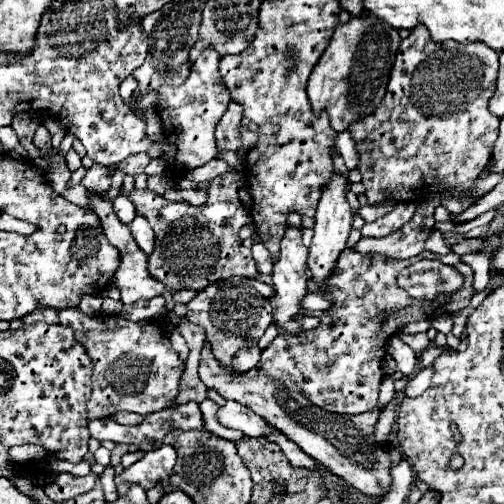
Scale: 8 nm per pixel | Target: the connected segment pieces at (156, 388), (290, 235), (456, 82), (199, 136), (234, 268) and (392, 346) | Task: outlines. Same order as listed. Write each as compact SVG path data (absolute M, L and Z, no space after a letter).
M76 307L60 311L60 323L74 329L76 341L86 347L94 363L94 379L100 387L92 389L88 419L104 419L116 411L132 411L144 417L152 411L174 407L182 377L182 363L158 323L132 323L118 315L88 317Z
M290 227L282 239L282 249L280 249L280 259L274 263L274 271L272 271L272 279L274 279L274 297L270 299L272 307L274 307L274 321L276 327L284 333L290 335L298 335L302 329L302 325L296 321L296 317L302 317L302 299L308 295L308 247L304 247L302 243L302 233L294 227Z
M424 25L410 31L396 53L388 91L380 107L370 117L350 125L360 155L358 169L362 173L362 185L366 187L366 197L372 205L380 201L420 203L426 193L446 193L454 187L462 191L472 189L472 183L488 165L498 137L500 119L488 111L488 101L496 89L498 67L498 53L484 43L432 43Z
M208 47L196 59L196 63L192 63L190 77L186 79L186 83L180 85L178 89L170 89L168 93L164 93L162 95L164 103L156 105L166 135L164 143L176 147L176 161L170 161L170 165L166 167L176 177L212 161L218 153L214 131L230 103L228 87L224 87L224 79L218 71L218 61L220 61L218 53Z
M226 171L212 183L200 185L200 189L208 191L210 199L210 203L204 207L194 207L186 201L168 203L164 197L150 197L150 191L138 189L128 195L134 205L140 203L142 209L136 207L136 213L144 213L156 233L156 249L148 257L148 271L154 279L170 289L202 291L210 283L232 275L254 277L258 273L251 249L246 249L238 237L240 227L252 223L252 217L238 197L240 185L242 177L236 171Z
M392 335L388 339L386 351L396 359L398 371L402 371L404 375L412 375L416 371L416 367L418 367L418 355L398 335Z

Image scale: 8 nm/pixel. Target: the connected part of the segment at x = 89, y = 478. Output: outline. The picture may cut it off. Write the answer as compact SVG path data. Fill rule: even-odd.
M60 473L56 483L58 483L58 495L60 499L72 499L76 495L82 495L82 493L88 493L94 483L96 483L96 477L98 475L86 475L86 477L76 477L76 475L70 475L70 473Z

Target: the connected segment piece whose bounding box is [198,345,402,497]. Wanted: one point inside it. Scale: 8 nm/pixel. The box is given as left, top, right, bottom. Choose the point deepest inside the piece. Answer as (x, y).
(343, 444)

